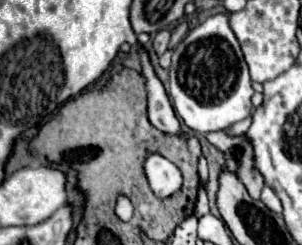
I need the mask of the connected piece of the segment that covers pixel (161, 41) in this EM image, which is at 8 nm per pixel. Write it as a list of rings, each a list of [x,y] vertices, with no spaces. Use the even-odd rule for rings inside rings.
[[[160,30],[160,32],[154,36],[152,46],[154,46],[156,56],[162,56],[162,54],[164,54],[164,50],[168,48],[168,42],[170,42],[170,32],[168,32],[168,30]]]

